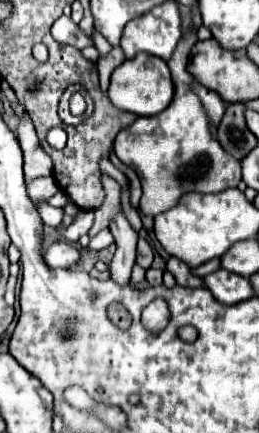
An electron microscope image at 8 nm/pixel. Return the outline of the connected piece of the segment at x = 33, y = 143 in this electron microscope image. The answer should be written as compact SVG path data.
M31 119L19 121L17 141L19 141L19 145L23 149L23 157L25 157L25 179L51 175L51 169L53 169L51 157L41 149Z

